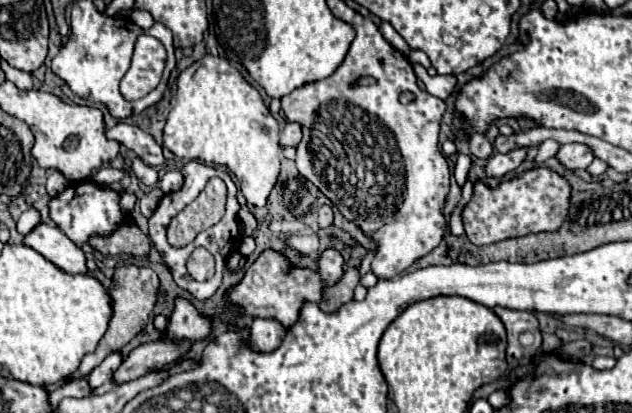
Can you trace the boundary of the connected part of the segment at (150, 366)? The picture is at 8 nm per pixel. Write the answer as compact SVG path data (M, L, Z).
M163 341L139 345L119 365L119 369L113 375L113 381L115 381L115 385L121 385L121 383L133 381L133 379L137 379L149 371L165 369L167 365L179 361L187 349L189 349L187 341L177 343L177 345L175 343L163 343Z

